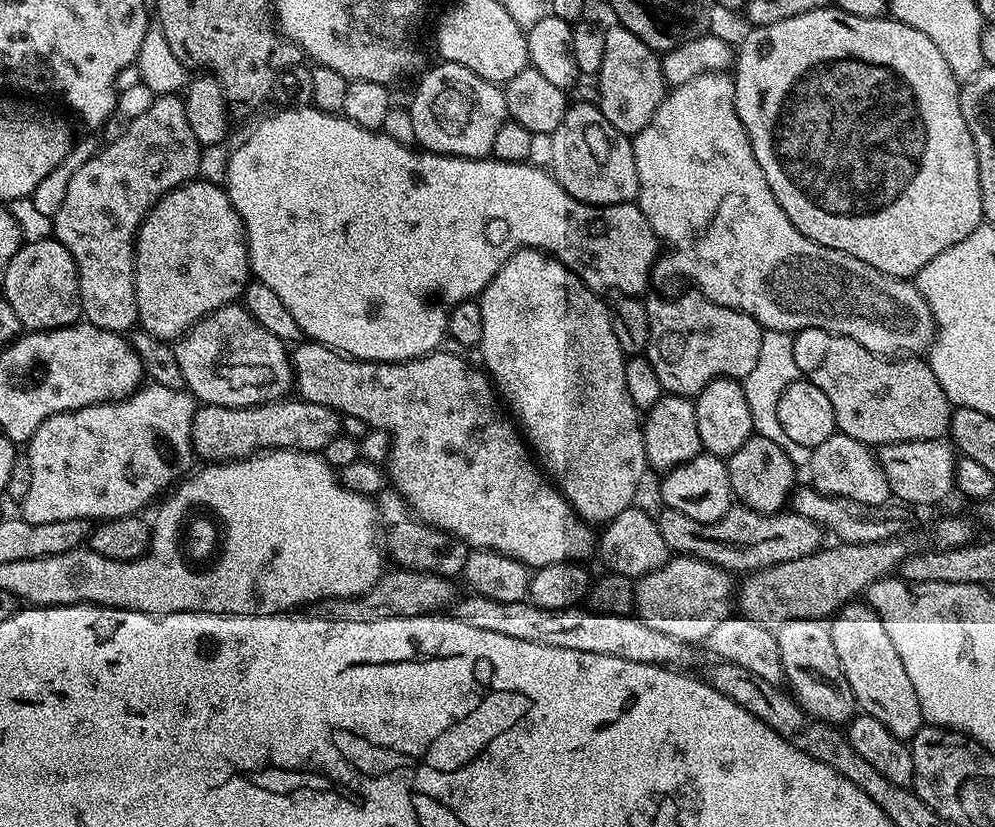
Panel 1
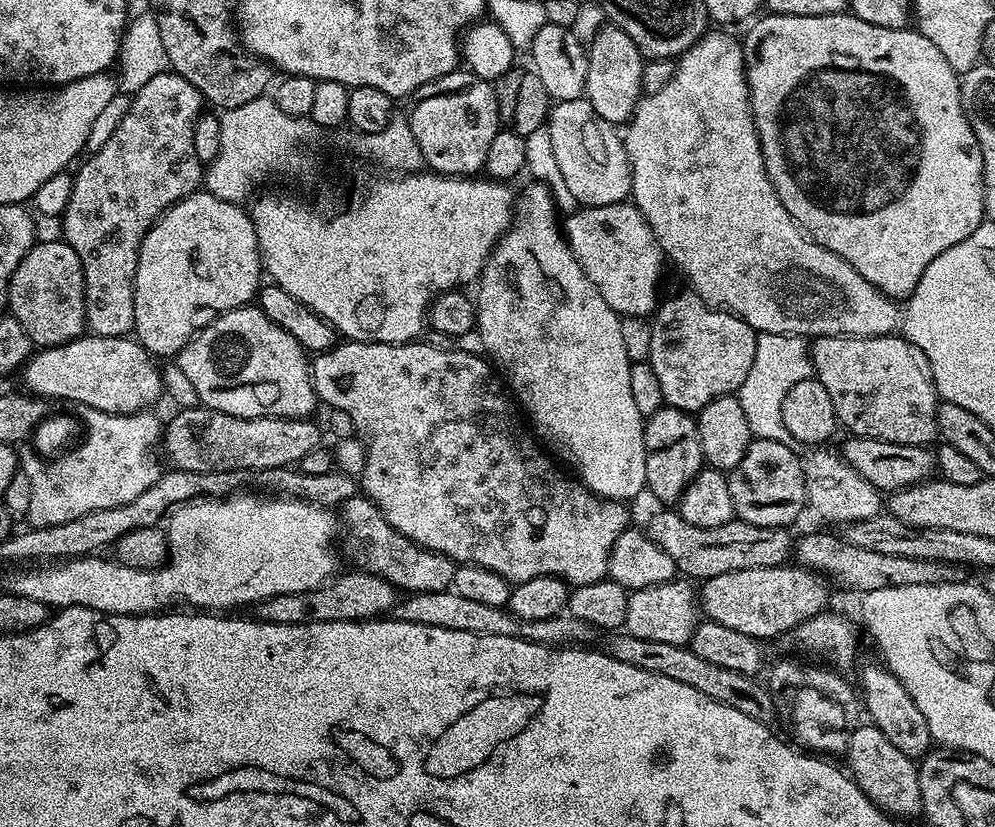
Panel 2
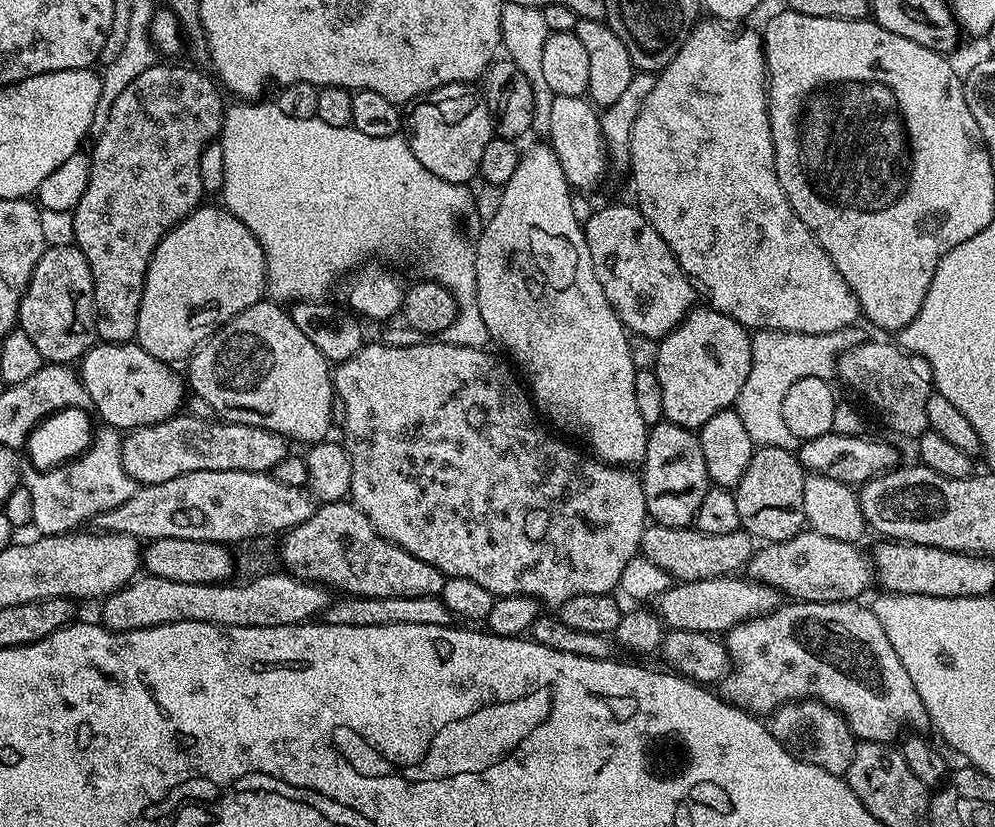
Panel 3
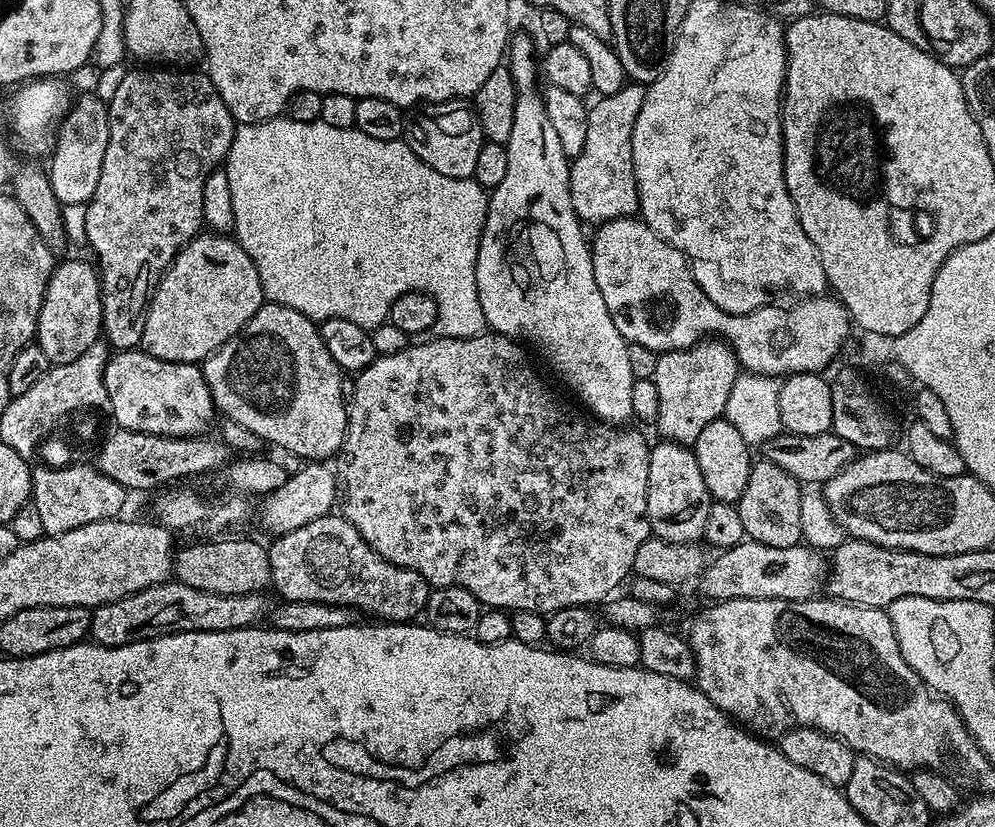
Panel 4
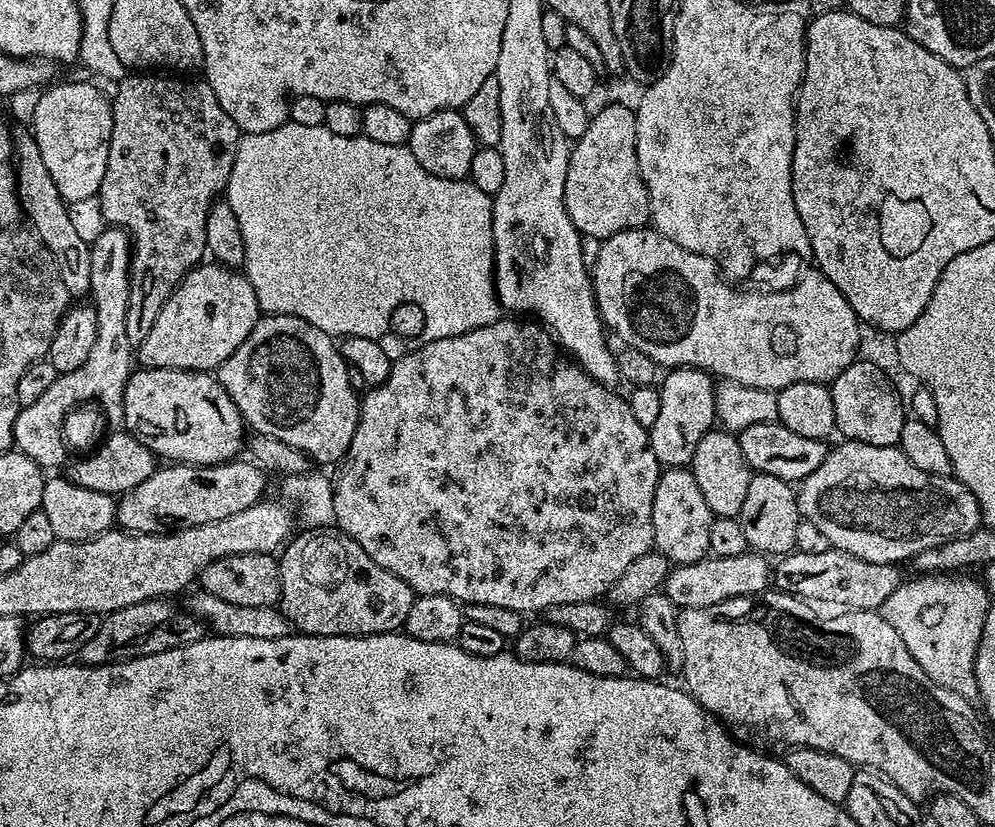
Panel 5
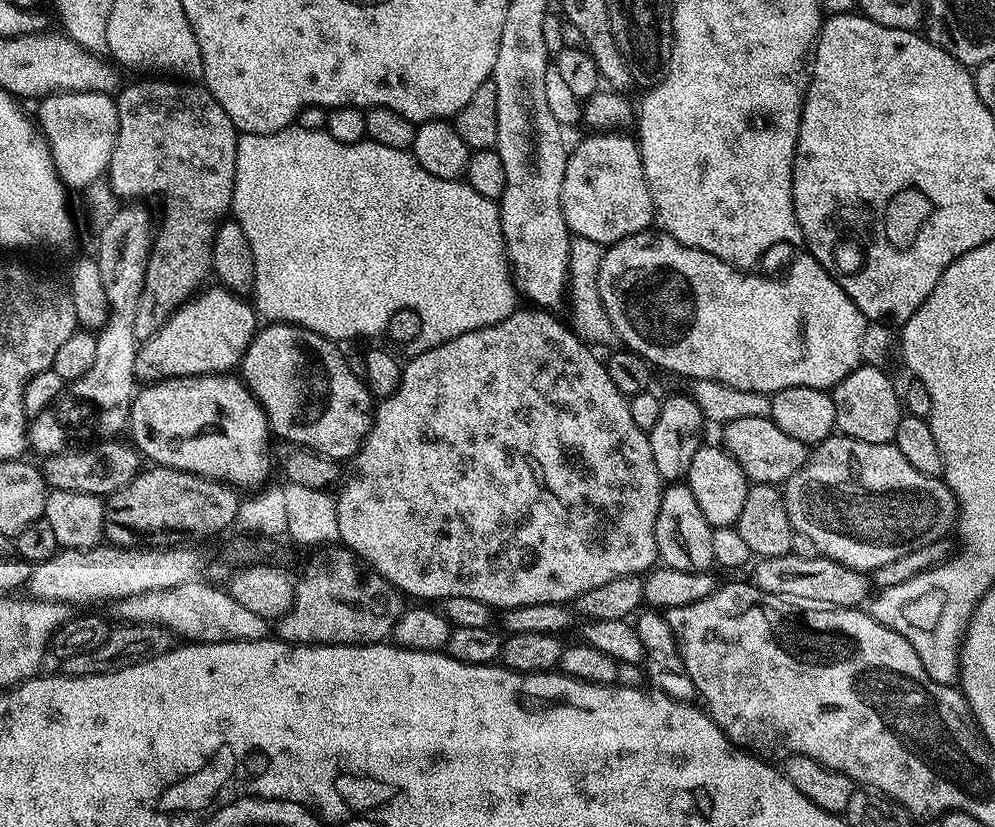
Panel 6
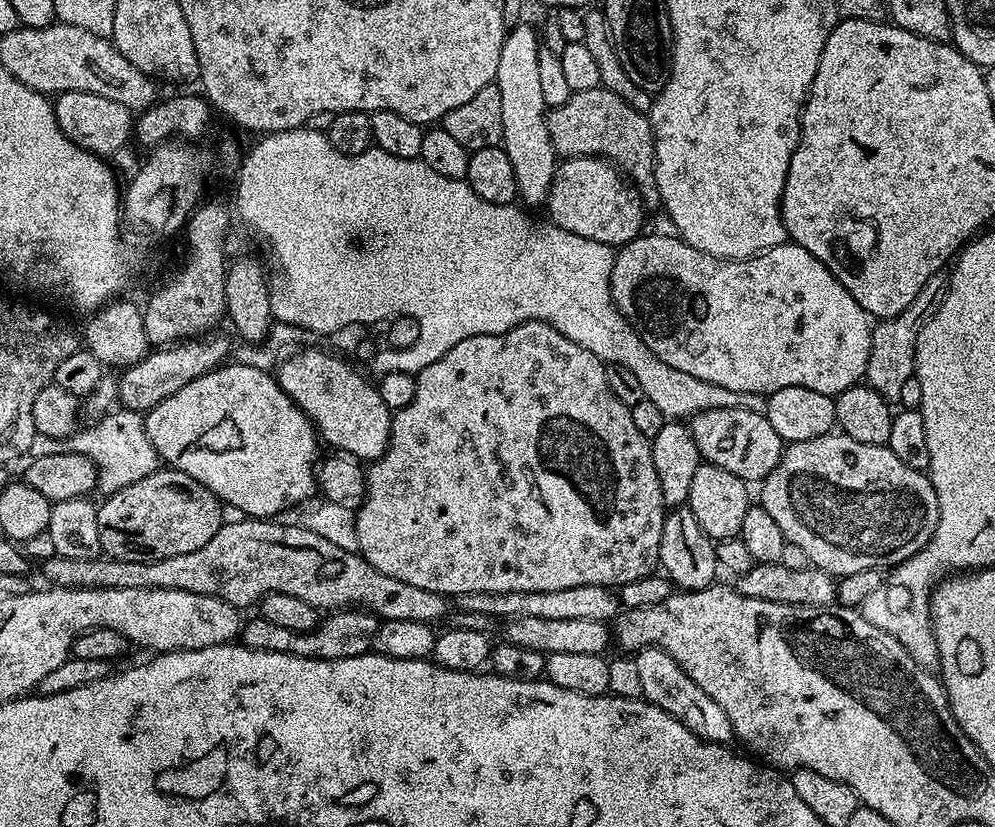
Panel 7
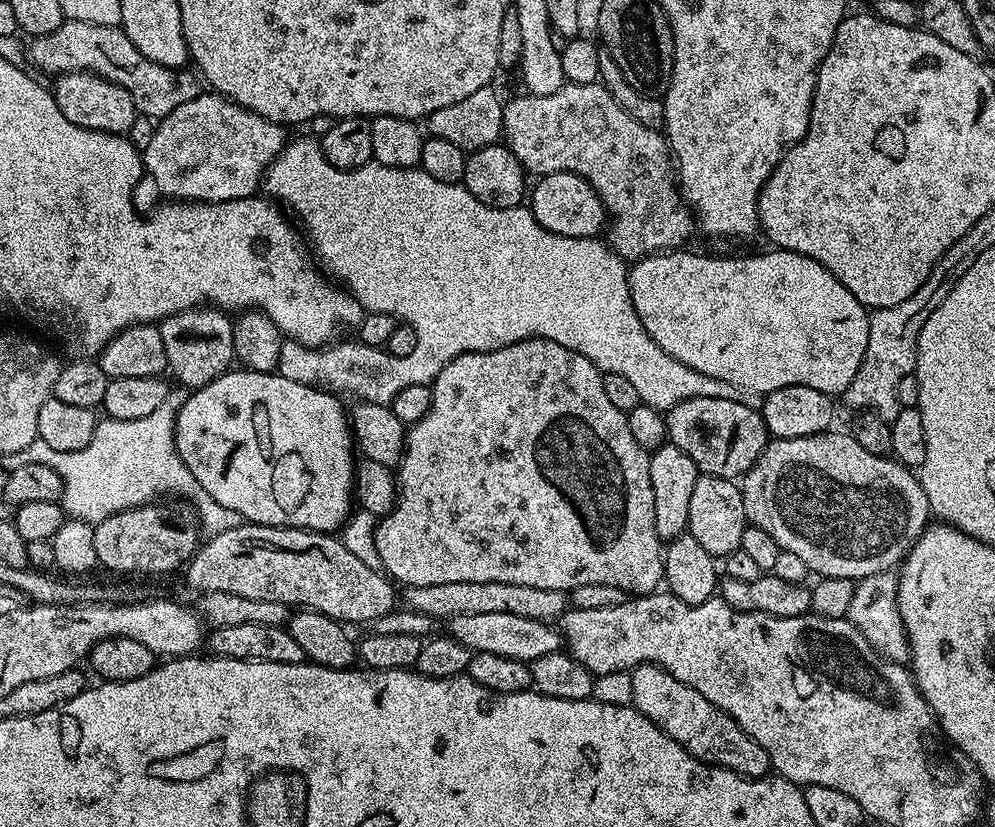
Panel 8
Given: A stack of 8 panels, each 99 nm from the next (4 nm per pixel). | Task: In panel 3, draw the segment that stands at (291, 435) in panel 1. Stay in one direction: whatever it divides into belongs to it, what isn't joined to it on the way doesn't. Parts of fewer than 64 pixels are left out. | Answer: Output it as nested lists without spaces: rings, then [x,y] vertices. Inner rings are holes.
[[[177,414],[161,424],[133,428],[120,442],[122,466],[126,474],[130,474],[130,478],[140,486],[170,482],[170,478],[178,478],[182,474],[190,474],[198,470],[246,470],[271,473],[278,466],[278,462],[282,462],[282,458],[286,458],[289,454],[290,442],[274,430],[249,424],[233,424],[223,418],[215,420],[196,418],[189,414]]]

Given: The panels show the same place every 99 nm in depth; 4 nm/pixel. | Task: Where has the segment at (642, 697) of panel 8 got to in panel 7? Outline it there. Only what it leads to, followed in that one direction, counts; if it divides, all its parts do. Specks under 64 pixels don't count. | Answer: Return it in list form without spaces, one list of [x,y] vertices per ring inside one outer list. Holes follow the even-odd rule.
[[[642,648],[635,653],[634,659],[638,666],[638,678],[642,681],[643,699],[666,710],[666,714],[678,718],[678,722],[682,722],[682,726],[686,726],[686,730],[690,730],[695,736],[706,742],[723,746],[733,743],[730,718],[726,718],[722,706],[718,706],[718,702],[714,702],[714,698],[710,698],[710,694],[706,694],[706,690],[702,690],[702,686],[694,683],[681,670],[678,662],[674,662],[674,658],[670,658],[670,654],[666,654],[666,650]]]

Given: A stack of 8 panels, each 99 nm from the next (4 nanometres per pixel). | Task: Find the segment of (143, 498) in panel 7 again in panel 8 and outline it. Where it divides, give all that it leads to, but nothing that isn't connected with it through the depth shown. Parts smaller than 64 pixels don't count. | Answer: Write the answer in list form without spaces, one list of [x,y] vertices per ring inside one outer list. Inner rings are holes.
[[[184,502],[143,504],[118,514],[110,514],[110,518],[94,527],[94,550],[98,550],[96,563],[101,569],[109,568],[112,572],[172,572],[176,567],[179,569],[187,565],[201,540],[195,511]]]

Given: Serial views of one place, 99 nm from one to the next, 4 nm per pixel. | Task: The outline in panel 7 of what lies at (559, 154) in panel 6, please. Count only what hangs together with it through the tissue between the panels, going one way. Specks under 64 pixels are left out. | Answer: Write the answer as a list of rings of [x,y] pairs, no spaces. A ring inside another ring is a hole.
[[[521,22],[509,31],[502,42],[502,58],[498,58],[495,84],[502,94],[502,147],[514,166],[514,178],[519,199],[529,209],[536,208],[548,199],[548,191],[556,173],[558,154],[550,142],[546,105],[542,98],[538,75],[538,54],[541,39],[527,22]]]

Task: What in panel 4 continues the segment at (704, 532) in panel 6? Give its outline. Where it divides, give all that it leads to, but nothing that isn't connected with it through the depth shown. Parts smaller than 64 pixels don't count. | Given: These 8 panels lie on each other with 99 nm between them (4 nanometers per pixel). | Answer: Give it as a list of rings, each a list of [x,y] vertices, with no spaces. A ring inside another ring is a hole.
[[[661,439],[660,444],[653,443],[648,453],[650,478],[646,478],[646,514],[651,535],[666,542],[694,544],[703,537],[706,530],[706,514],[710,514],[713,504],[712,495],[706,490],[706,481],[702,478],[702,469],[698,466],[695,451],[689,445],[676,444],[672,440]]]

